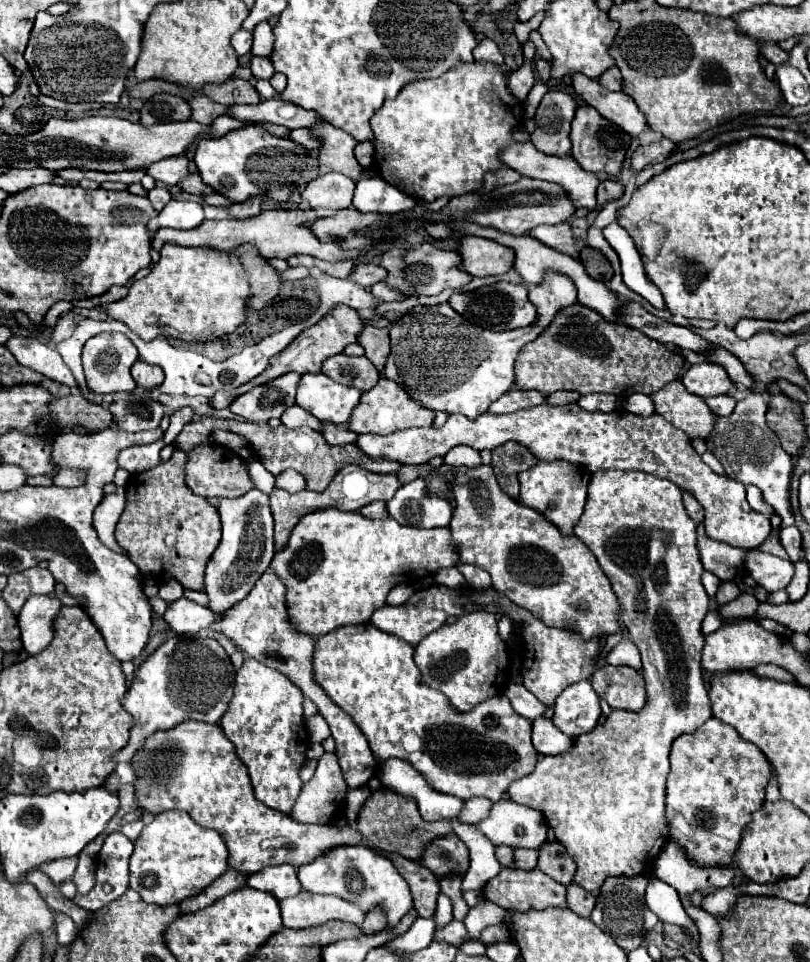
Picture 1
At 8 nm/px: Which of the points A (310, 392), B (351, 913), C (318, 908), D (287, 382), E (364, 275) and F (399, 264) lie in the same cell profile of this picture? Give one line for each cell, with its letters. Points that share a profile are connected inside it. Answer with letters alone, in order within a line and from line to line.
A
B C
D
E
F

